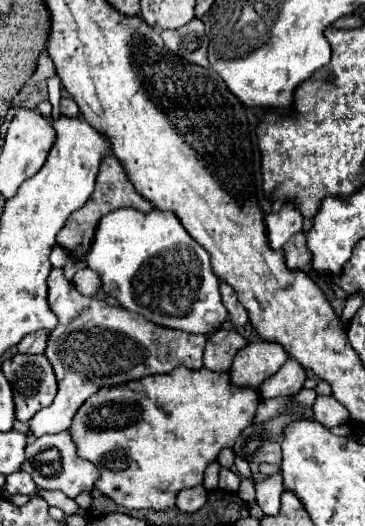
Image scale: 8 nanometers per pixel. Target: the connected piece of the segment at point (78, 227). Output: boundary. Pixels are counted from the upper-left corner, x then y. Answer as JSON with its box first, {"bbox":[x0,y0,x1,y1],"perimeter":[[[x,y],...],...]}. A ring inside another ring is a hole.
{"bbox":[56,155,154,259],"perimeter":[[[106,155],[100,163],[100,169],[98,169],[98,177],[96,177],[96,187],[94,187],[94,193],[90,195],[88,203],[84,203],[84,207],[80,207],[78,211],[74,211],[70,217],[68,217],[68,223],[64,223],[60,235],[56,235],[56,243],[66,249],[66,253],[74,259],[82,259],[88,251],[90,251],[90,245],[92,245],[92,239],[94,239],[94,231],[96,231],[96,225],[98,221],[114,211],[114,209],[120,209],[120,207],[132,207],[132,209],[138,209],[138,211],[152,211],[154,205],[150,201],[146,201],[140,193],[136,193],[136,189],[132,187],[132,183],[128,181],[128,177],[124,175],[124,169],[120,167],[120,161],[112,155]]]}

